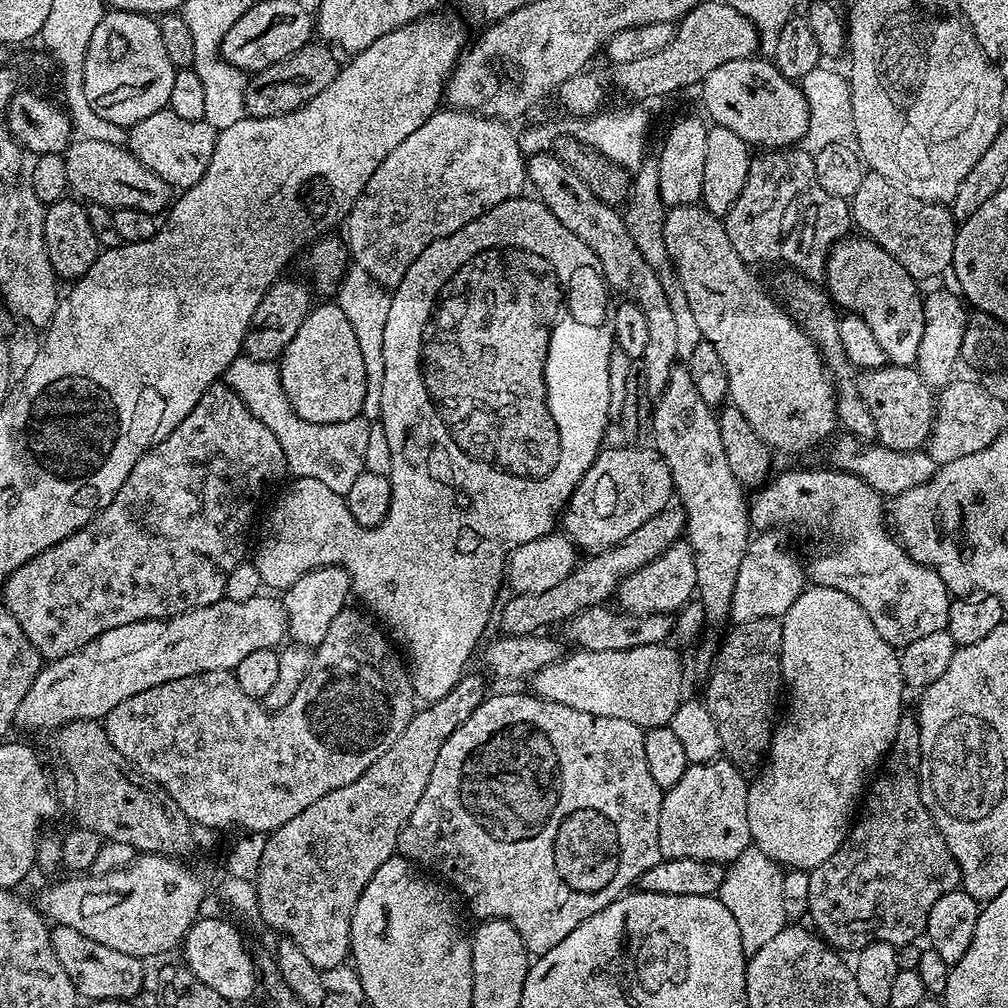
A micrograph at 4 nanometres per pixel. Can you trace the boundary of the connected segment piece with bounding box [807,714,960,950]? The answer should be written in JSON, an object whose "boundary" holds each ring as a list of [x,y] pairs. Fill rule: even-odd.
{"boundary":[[[904,714],[901,715],[898,722],[898,734],[892,743],[892,749],[884,757],[878,769],[878,775],[867,785],[866,795],[862,800],[862,807],[855,817],[848,837],[844,839],[842,846],[837,852],[830,854],[830,858],[826,858],[826,862],[822,862],[819,866],[809,871],[807,915],[809,917],[812,916],[813,922],[816,923],[814,925],[815,931],[837,950],[845,950],[844,948],[859,950],[865,948],[867,944],[873,944],[874,942],[886,942],[887,944],[895,944],[897,946],[901,944],[914,944],[928,931],[928,919],[930,918],[930,910],[934,906],[934,902],[938,902],[938,898],[944,892],[954,892],[959,888],[960,867],[958,862],[954,858],[954,854],[950,854],[950,850],[946,846],[946,842],[942,838],[934,818],[930,818],[930,810],[926,810],[926,806],[922,802],[922,794],[920,793],[920,727],[915,715]]]}

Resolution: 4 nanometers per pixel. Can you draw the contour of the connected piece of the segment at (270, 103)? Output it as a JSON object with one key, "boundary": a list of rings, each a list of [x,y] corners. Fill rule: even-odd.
{"boundary":[[[309,42],[282,62],[274,62],[274,66],[266,66],[261,72],[251,73],[246,86],[245,113],[254,118],[270,118],[298,110],[310,102],[310,98],[322,94],[330,82],[334,82],[342,67],[335,55],[337,53],[327,43]]]}

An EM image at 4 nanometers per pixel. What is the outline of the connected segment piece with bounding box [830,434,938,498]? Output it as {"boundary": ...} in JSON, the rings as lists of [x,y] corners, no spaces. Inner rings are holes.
{"boundary":[[[851,434],[837,435],[831,441],[831,444],[831,467],[862,478],[875,492],[880,493],[881,497],[884,498],[895,498],[902,495],[906,490],[914,490],[914,486],[924,484],[927,480],[931,480],[932,475],[935,474],[938,467],[934,462],[934,458],[930,458],[930,454],[926,450],[917,450],[914,452],[890,450],[879,442],[868,443],[857,440]]]}

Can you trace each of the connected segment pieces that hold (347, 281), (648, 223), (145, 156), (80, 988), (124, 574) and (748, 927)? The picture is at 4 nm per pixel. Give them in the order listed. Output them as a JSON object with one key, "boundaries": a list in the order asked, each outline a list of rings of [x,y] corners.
{"boundaries":[[[[355,266],[349,267],[345,271],[335,292],[335,303],[340,305],[342,314],[346,314],[346,319],[350,322],[350,327],[354,329],[354,335],[358,338],[362,363],[366,369],[366,398],[362,402],[360,415],[371,422],[376,422],[380,418],[382,378],[386,374],[386,358],[382,350],[382,338],[386,338],[386,318],[390,314],[392,292],[381,286],[374,278],[370,278],[370,274],[366,274],[366,270]]],[[[648,158],[640,165],[634,179],[631,181],[628,199],[622,208],[622,215],[626,226],[630,230],[630,238],[634,238],[638,250],[642,250],[642,258],[646,258],[646,262],[650,262],[652,268],[659,270],[664,293],[670,302],[670,310],[674,310],[674,323],[676,324],[678,337],[678,354],[681,358],[686,358],[694,353],[694,346],[701,344],[702,337],[698,330],[698,321],[694,319],[694,310],[690,310],[690,302],[686,302],[686,294],[682,290],[680,279],[676,276],[675,271],[669,267],[668,251],[664,245],[666,205],[660,196],[658,166],[656,163],[655,159]]],[[[169,107],[161,112],[150,114],[150,118],[142,118],[142,122],[131,125],[127,129],[126,147],[128,151],[142,162],[158,178],[162,178],[173,190],[183,190],[194,186],[202,174],[206,174],[206,166],[210,166],[210,154],[214,154],[216,145],[216,128],[205,120],[178,118]]],[[[65,924],[55,925],[51,929],[52,945],[54,946],[54,954],[58,954],[58,962],[62,962],[62,966],[66,970],[66,974],[70,974],[70,982],[74,982],[77,993],[81,997],[86,998],[85,1001],[94,1000],[126,1000],[131,1001],[132,996],[139,994],[144,985],[144,965],[141,957],[131,956],[130,954],[122,954],[118,950],[110,950],[110,946],[102,946],[102,942],[94,942],[94,938],[86,938],[86,934],[78,934],[78,930],[70,930],[70,926]]],[[[223,382],[211,384],[198,398],[198,406],[178,422],[178,426],[162,442],[158,442],[147,452],[134,462],[134,470],[130,470],[130,478],[122,482],[122,490],[114,494],[110,506],[106,506],[100,511],[92,521],[86,526],[79,528],[74,534],[67,536],[62,542],[50,546],[42,554],[30,558],[14,574],[8,576],[7,582],[2,585],[2,602],[14,614],[18,626],[22,626],[22,634],[30,638],[34,650],[45,661],[57,660],[82,646],[86,646],[92,639],[105,634],[106,631],[114,627],[129,625],[132,622],[142,622],[143,620],[168,620],[171,616],[177,616],[183,612],[189,612],[202,606],[217,604],[219,600],[225,599],[228,588],[228,575],[240,564],[240,559],[244,556],[244,551],[248,548],[248,527],[252,524],[252,515],[256,512],[256,499],[271,486],[275,480],[283,478],[289,471],[287,460],[283,456],[282,446],[278,439],[270,432],[268,426],[263,425],[247,409],[242,402],[242,398],[230,389]]],[[[749,846],[747,850],[727,865],[724,881],[720,887],[718,898],[734,914],[734,922],[738,922],[738,934],[742,934],[742,950],[751,954],[762,950],[774,934],[778,934],[789,923],[789,916],[783,905],[783,880],[785,869],[775,864],[760,849]]]]}

